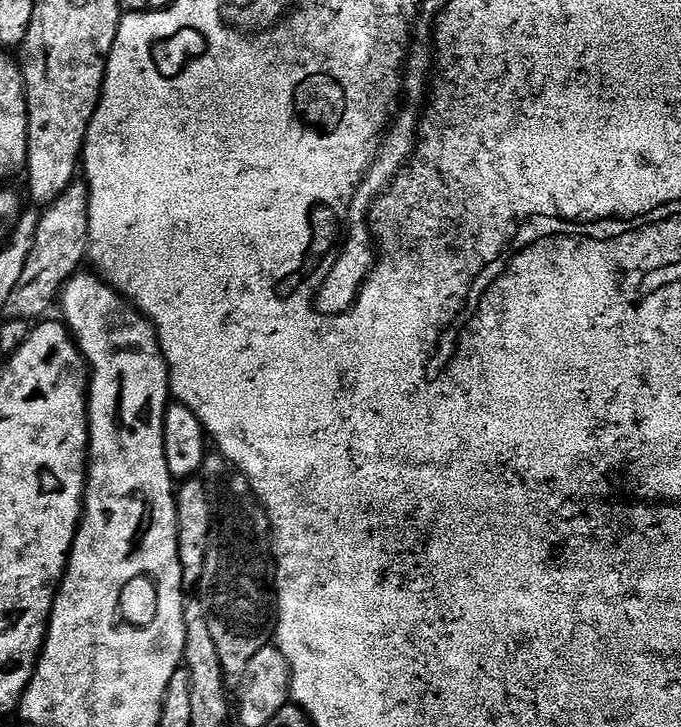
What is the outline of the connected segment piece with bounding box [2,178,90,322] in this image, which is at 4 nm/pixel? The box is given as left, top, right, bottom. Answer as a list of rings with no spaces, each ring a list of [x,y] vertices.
[[[77,178],[72,184],[58,194],[53,204],[47,205],[40,212],[38,230],[34,234],[34,242],[30,246],[30,254],[26,258],[26,266],[22,270],[22,278],[14,294],[6,301],[2,309],[3,315],[10,320],[39,321],[47,317],[48,312],[57,303],[64,291],[64,284],[81,271],[88,254],[90,238],[90,190],[83,179]]]

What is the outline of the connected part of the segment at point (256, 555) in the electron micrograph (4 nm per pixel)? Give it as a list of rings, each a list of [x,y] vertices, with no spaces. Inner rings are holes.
[[[209,454],[204,458],[202,469],[204,489],[210,498],[212,511],[211,538],[207,556],[204,559],[203,577],[198,590],[206,597],[207,618],[214,646],[217,647],[219,662],[222,663],[225,683],[239,685],[245,676],[250,659],[273,639],[276,619],[276,590],[274,587],[274,553],[272,550],[272,523],[260,505],[260,499],[252,491],[250,482],[226,459],[219,454]]]

